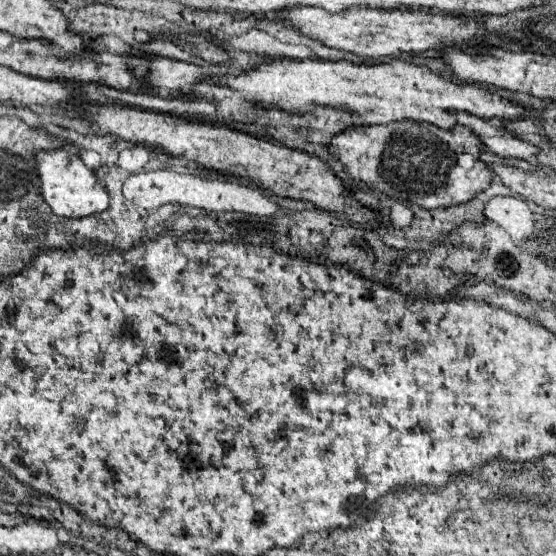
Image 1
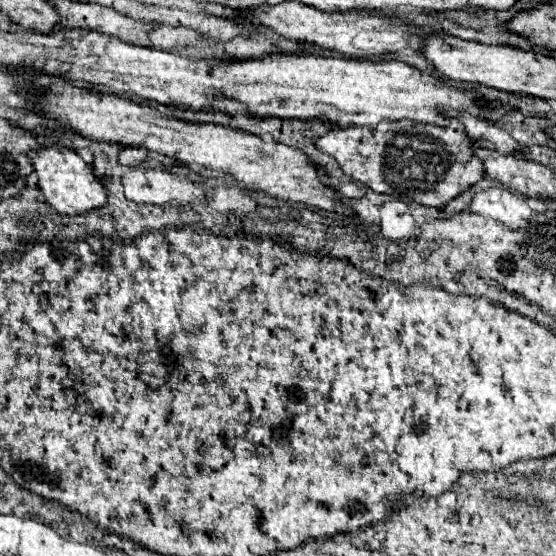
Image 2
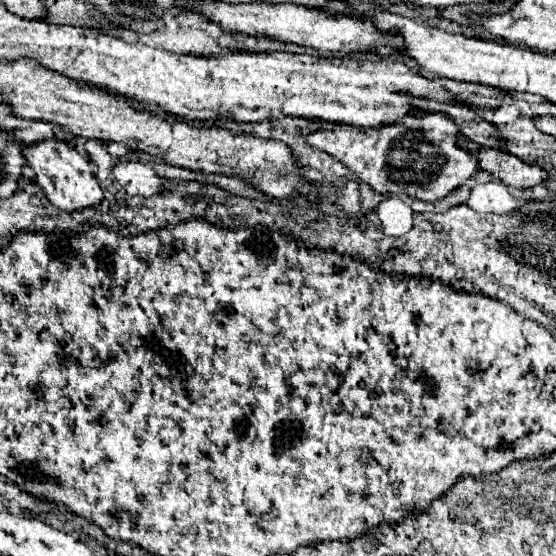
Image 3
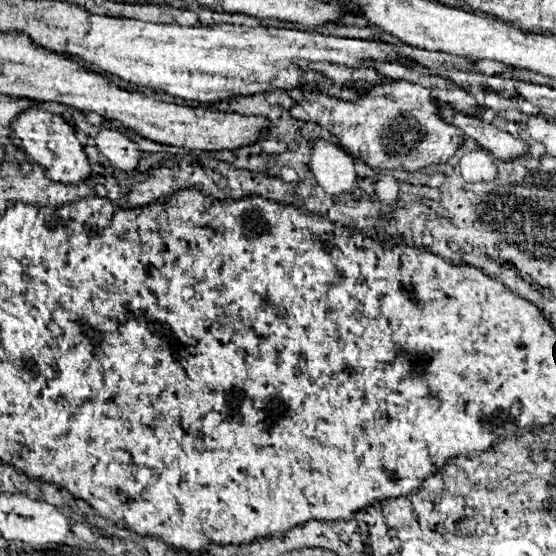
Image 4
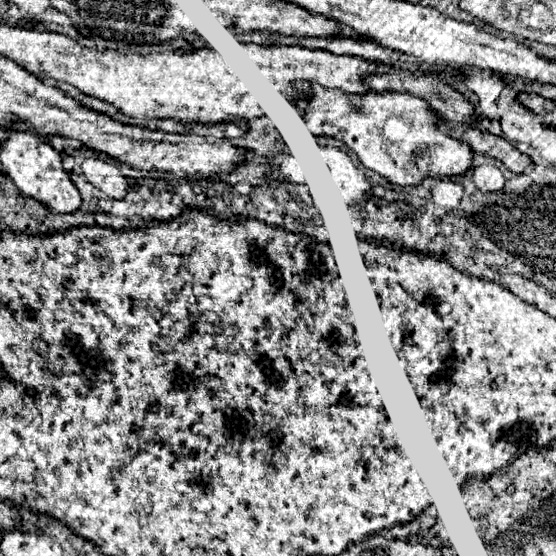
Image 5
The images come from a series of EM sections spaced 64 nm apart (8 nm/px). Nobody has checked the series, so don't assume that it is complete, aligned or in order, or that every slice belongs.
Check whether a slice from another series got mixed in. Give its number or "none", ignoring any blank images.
none

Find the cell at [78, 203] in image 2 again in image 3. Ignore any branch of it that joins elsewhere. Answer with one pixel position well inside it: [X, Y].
[68, 180]

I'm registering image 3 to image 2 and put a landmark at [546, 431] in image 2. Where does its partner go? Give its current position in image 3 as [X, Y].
[546, 431]

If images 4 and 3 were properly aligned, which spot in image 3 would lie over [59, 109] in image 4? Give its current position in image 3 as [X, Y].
[68, 132]

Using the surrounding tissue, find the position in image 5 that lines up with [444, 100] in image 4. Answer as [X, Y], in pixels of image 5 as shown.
[461, 120]

